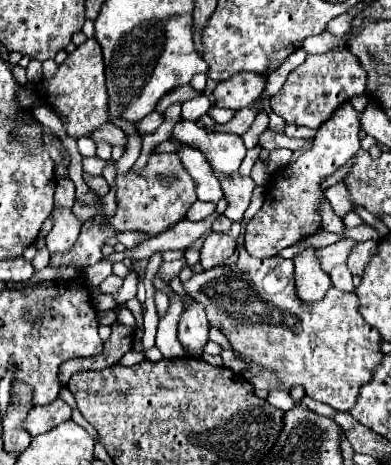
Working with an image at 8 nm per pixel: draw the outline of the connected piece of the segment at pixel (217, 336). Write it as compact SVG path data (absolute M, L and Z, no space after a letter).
M210 327L209 329L209 338L210 340L214 341L215 343L219 344L223 349L229 349L229 350L232 350L234 353L235 353L235 356L240 359L240 360L244 360L242 359L242 356L237 352L237 351L234 351L228 341L228 339L226 339L226 337L224 336L224 334L219 330L219 329L216 329L214 327Z

